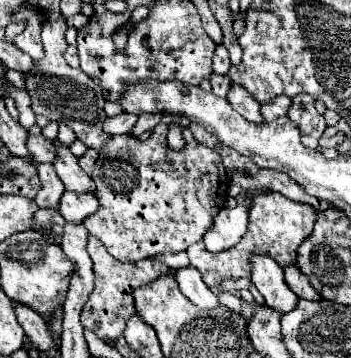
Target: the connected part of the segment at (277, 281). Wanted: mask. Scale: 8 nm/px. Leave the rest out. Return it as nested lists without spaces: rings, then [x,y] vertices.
[[[253,254],[251,256],[251,268],[253,268],[251,270],[251,282],[263,294],[265,304],[269,308],[277,310],[279,314],[287,314],[297,306],[299,298],[287,286],[285,278],[283,278],[283,268],[279,268],[273,258]]]

